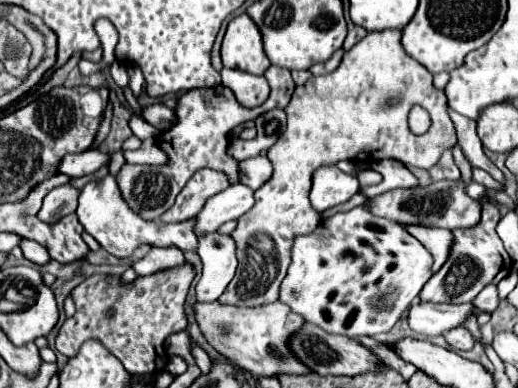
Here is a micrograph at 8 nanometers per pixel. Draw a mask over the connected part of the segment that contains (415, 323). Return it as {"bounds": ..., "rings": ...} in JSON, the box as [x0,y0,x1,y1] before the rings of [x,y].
{"bounds":[409,303,473,337],"rings":[[[417,303],[409,307],[409,327],[425,337],[443,335],[449,329],[459,327],[467,315],[473,313],[473,305],[451,305],[451,303]]]}

